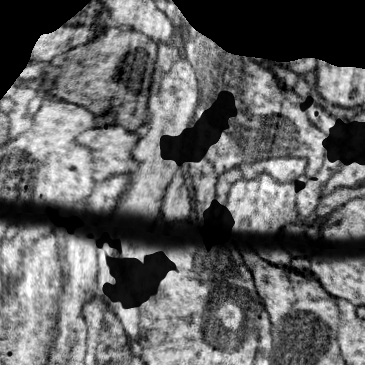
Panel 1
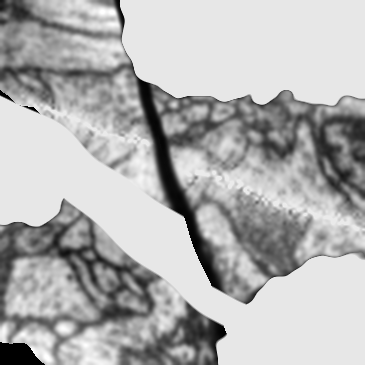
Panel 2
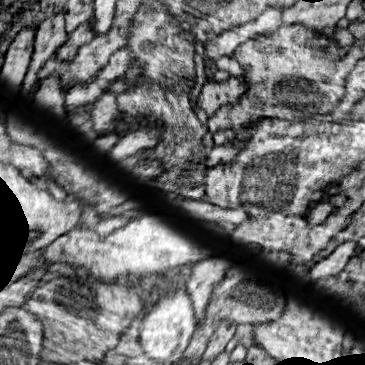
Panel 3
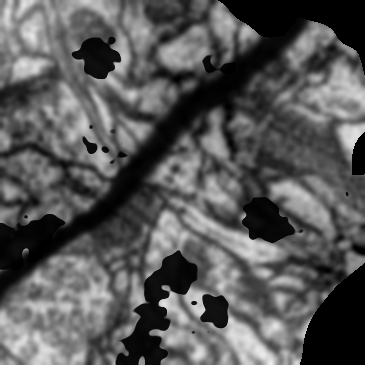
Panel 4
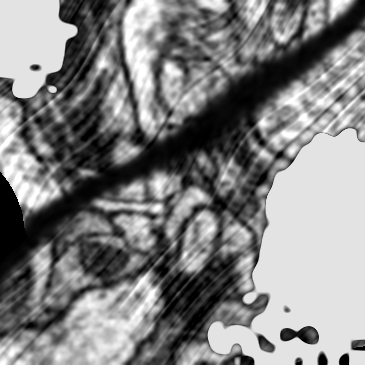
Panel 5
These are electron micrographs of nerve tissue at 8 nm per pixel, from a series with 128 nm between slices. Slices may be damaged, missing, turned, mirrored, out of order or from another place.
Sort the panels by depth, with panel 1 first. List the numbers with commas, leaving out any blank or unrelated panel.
1, 2, 3, 4, 5

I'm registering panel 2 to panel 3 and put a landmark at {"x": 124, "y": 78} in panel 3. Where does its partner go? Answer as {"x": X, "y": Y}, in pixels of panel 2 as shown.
{"x": 123, "y": 312}

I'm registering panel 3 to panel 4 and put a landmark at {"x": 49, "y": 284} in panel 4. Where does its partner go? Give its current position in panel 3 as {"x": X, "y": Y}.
{"x": 153, "y": 69}

